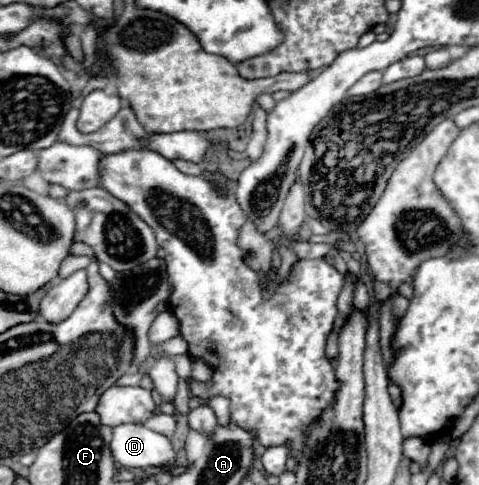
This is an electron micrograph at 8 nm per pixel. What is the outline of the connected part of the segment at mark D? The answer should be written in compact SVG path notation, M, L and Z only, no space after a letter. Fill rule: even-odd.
M135 423L113 427L111 453L115 461L127 469L169 467L177 461L177 451L165 435Z

